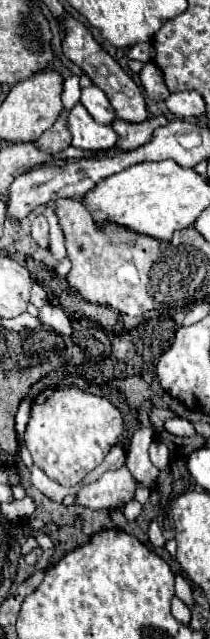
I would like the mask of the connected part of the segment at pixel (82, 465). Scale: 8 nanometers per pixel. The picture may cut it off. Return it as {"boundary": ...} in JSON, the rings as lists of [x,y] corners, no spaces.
{"boundary":[[[49,388],[33,402],[33,416],[25,432],[25,440],[33,462],[59,484],[79,484],[93,468],[103,462],[103,456],[117,444],[123,432],[119,410],[105,398],[85,394],[77,388]]]}

